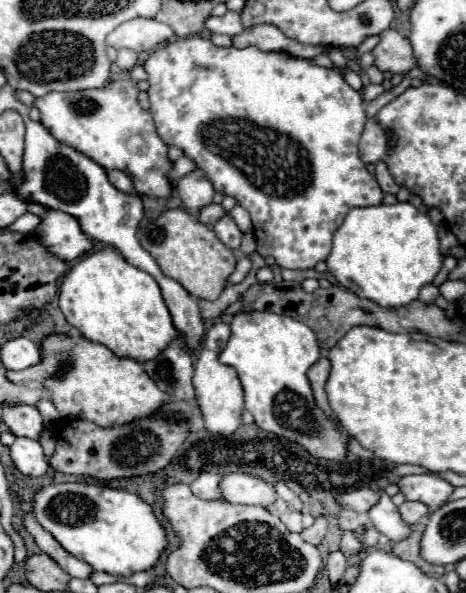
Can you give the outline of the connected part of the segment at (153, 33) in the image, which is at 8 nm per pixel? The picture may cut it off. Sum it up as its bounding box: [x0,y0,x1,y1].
[106,18,174,52]

